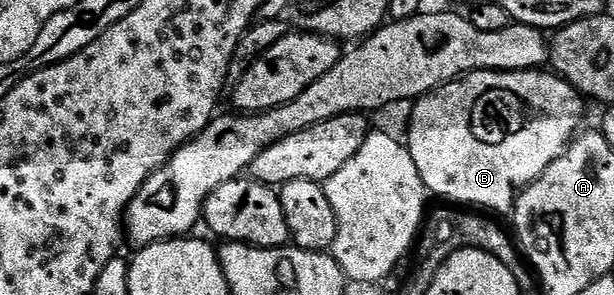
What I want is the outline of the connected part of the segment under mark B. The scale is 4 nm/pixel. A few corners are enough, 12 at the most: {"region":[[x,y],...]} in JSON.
{"region":[[546,68],[476,70],[413,103],[431,195],[510,212],[583,129]]}

